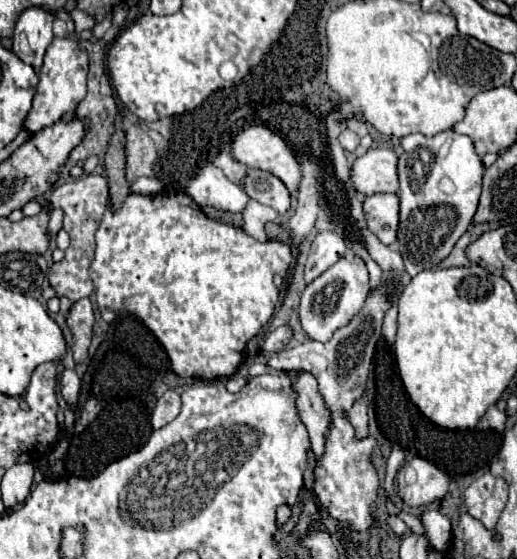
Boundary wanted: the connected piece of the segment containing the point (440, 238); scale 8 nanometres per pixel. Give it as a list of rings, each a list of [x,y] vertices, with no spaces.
[[[453,130],[439,132],[433,138],[423,134],[409,134],[401,140],[399,152],[399,250],[405,260],[409,276],[421,270],[435,268],[443,258],[449,256],[455,242],[465,234],[471,224],[479,194],[485,166],[481,156],[475,152],[471,138]]]

